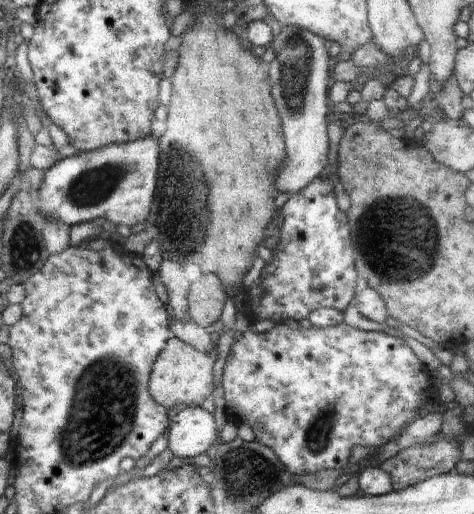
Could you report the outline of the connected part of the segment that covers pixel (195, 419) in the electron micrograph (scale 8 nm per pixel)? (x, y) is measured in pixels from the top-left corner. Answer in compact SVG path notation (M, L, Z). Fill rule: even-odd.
M184 406L171 422L167 448L173 456L186 461L219 442L213 413L208 412L205 407Z

